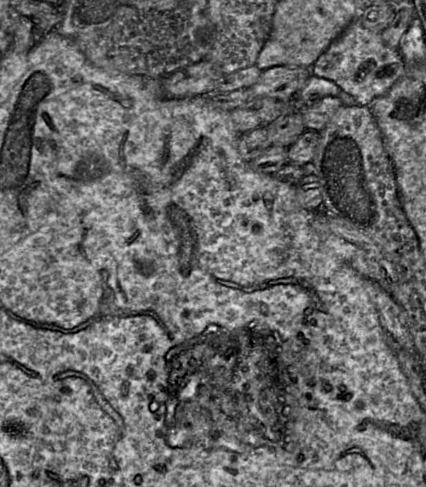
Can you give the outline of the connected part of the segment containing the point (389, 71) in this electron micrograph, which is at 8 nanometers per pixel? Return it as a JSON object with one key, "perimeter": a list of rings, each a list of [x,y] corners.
{"perimeter":[[[356,18],[319,56],[311,71],[337,84],[355,99],[357,106],[368,107],[374,99],[390,90],[404,74],[406,66],[399,49],[387,46],[381,33],[364,28]]]}

